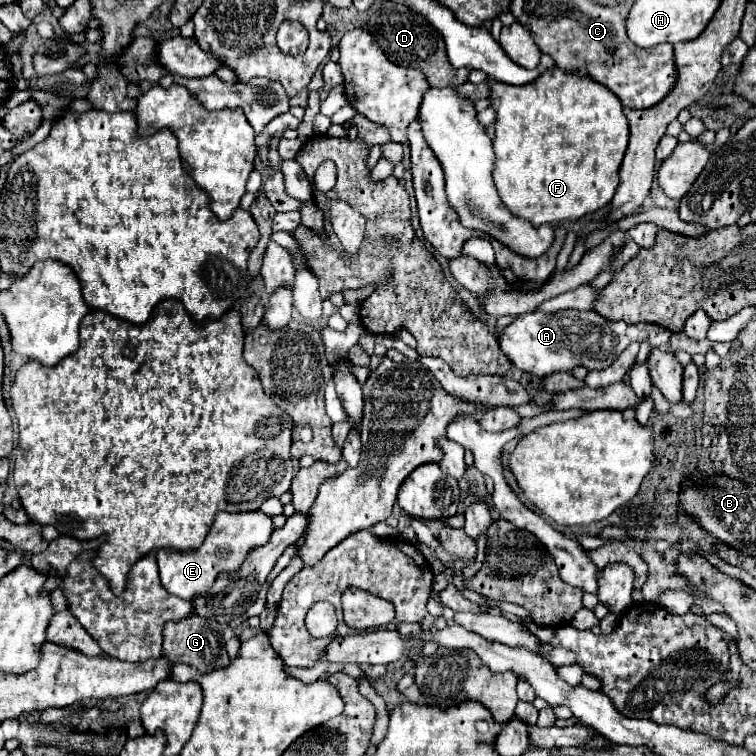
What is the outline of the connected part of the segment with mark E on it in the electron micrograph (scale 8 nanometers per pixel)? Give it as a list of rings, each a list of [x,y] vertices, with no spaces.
[[[262,510],[254,512],[218,512],[214,528],[206,536],[204,544],[198,550],[158,550],[158,568],[160,580],[168,594],[174,594],[182,600],[192,600],[196,594],[210,590],[214,578],[220,572],[232,572],[240,568],[250,548],[258,544],[266,544],[274,526],[272,518],[264,516]]]

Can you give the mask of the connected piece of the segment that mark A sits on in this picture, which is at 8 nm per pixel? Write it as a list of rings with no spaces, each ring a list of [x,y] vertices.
[[[560,310],[556,314],[528,312],[518,316],[510,326],[500,334],[500,348],[506,352],[510,362],[534,376],[550,376],[554,372],[570,372],[576,366],[586,366],[588,370],[608,368],[630,342],[648,340],[652,348],[673,351],[670,345],[670,330],[658,324],[626,324],[622,320],[606,320],[598,312],[588,310]]]

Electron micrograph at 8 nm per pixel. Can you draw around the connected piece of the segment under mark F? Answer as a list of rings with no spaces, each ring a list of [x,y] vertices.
[[[548,68],[532,84],[508,86],[490,80],[490,108],[496,110],[494,182],[504,206],[534,226],[576,220],[610,204],[618,168],[628,146],[622,104],[590,76]]]

